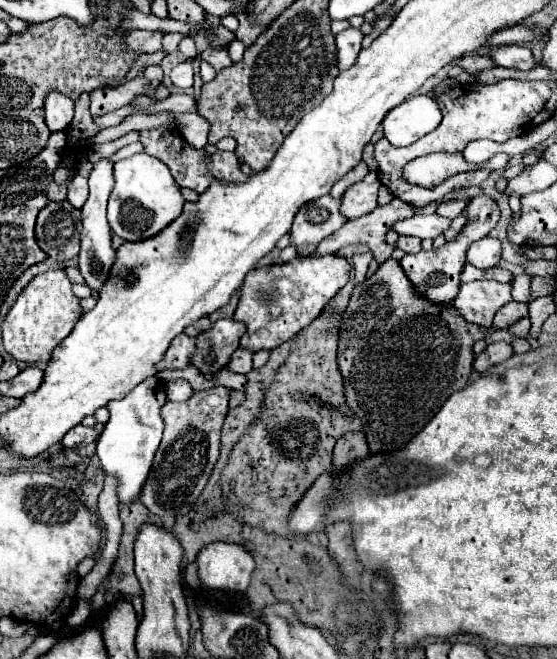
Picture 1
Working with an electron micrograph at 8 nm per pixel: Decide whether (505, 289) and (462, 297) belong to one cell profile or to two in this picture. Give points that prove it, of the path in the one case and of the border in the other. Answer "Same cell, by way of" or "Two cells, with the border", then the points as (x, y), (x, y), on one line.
Same cell, by way of (498, 300)

